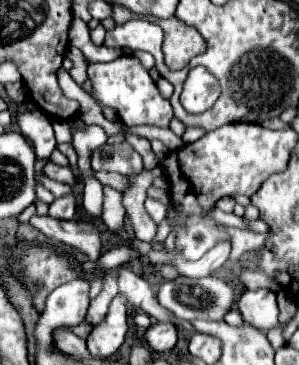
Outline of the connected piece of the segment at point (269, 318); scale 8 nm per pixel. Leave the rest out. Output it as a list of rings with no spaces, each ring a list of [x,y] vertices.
[[[269,288],[245,290],[237,302],[243,322],[257,330],[271,330],[279,326],[279,310],[275,302],[275,292]]]

